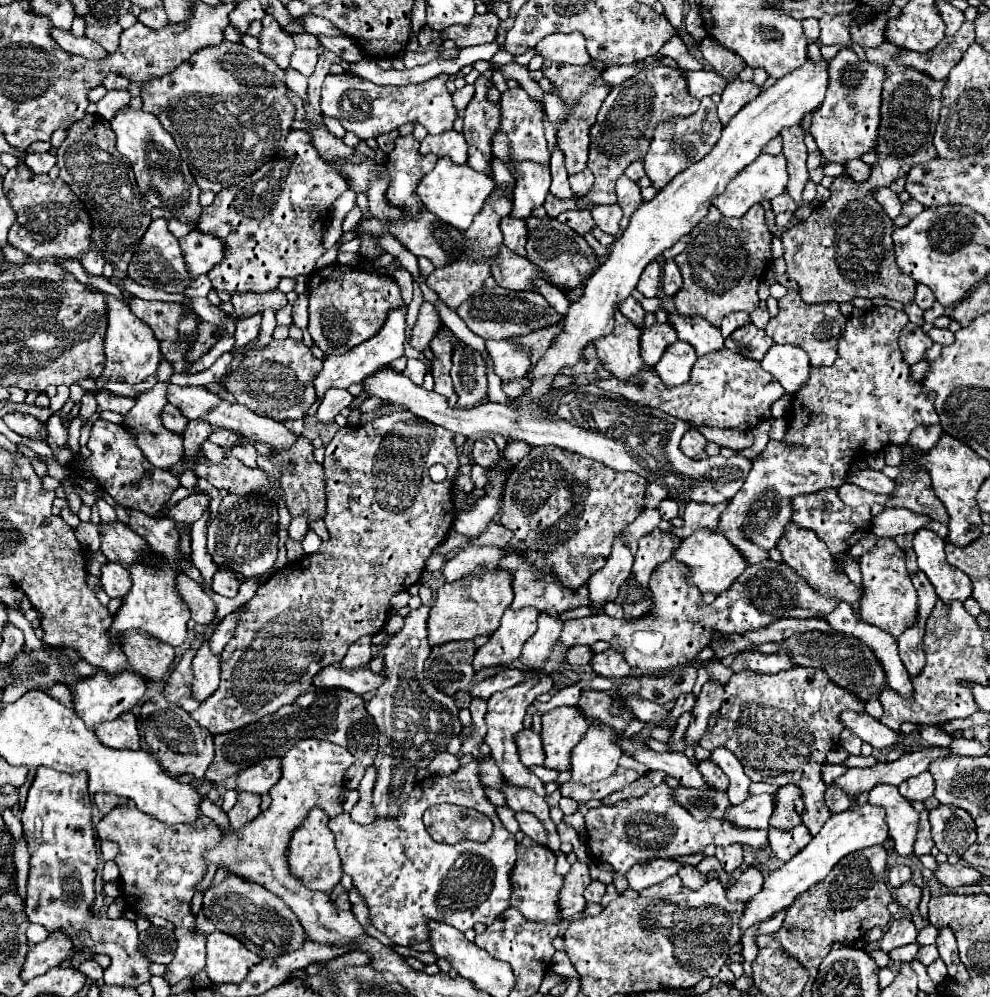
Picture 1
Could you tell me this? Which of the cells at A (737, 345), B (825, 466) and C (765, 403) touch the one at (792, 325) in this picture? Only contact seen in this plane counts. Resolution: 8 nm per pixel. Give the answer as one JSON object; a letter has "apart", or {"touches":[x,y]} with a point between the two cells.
{"A":{"touches":[769,336]},"B":{"touches":[836,348]},"C":"apart"}

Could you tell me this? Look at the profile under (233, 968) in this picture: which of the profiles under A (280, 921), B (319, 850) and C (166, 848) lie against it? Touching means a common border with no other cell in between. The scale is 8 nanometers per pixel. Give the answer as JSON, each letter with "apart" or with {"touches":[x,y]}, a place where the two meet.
{"A":{"touches":[240,942]},"B":"apart","C":{"touches":[205,952]}}

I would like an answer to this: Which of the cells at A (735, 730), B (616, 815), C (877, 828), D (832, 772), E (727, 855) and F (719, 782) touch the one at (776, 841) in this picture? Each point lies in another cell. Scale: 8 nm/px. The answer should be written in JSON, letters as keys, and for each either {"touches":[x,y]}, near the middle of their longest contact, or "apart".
{"A":{"touches":[807,828]},"B":{"touches":[767,839]},"C":{"touches":[799,850]},"D":"apart","E":"apart","F":"apart"}

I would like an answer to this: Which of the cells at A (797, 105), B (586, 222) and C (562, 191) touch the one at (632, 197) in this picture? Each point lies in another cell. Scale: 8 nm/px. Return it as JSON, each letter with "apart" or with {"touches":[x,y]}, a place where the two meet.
{"A":{"touches":[631,215]},"B":"apart","C":"apart"}

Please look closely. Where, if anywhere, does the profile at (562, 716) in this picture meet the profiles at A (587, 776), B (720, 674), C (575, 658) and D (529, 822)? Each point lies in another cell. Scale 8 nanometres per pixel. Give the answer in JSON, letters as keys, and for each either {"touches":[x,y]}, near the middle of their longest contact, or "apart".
{"A":{"touches":[577,744]},"B":"apart","C":"apart","D":"apart"}

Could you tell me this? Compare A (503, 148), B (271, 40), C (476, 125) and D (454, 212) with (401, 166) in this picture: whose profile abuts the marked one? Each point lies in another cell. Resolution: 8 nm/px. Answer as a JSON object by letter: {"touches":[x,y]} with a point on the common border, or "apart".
{"A":"apart","B":"apart","C":"apart","D":{"touches":[420,181]}}

